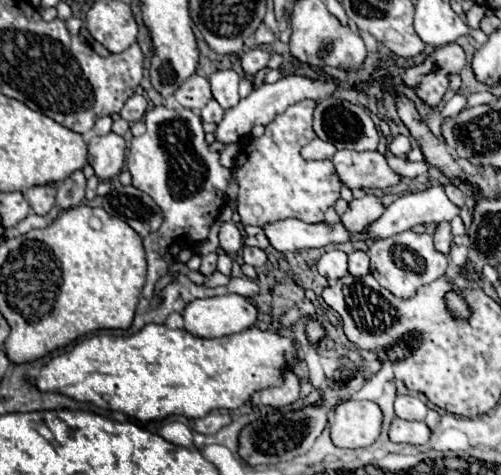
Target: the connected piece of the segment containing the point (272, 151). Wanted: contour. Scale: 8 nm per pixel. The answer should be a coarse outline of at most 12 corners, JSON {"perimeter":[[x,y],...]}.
{"perimeter":[[317,102],[289,106],[235,158],[241,224],[323,222],[341,180],[307,162]]}

